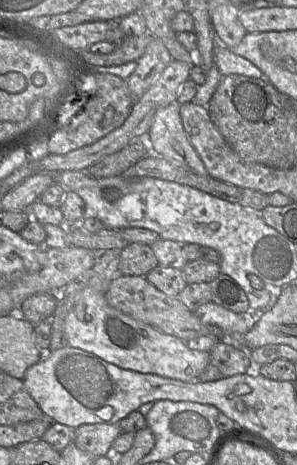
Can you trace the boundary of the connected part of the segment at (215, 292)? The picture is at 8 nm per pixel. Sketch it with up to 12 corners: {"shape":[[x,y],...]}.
{"shape":[[227,274],[210,283],[212,301],[235,313],[250,304]]}

